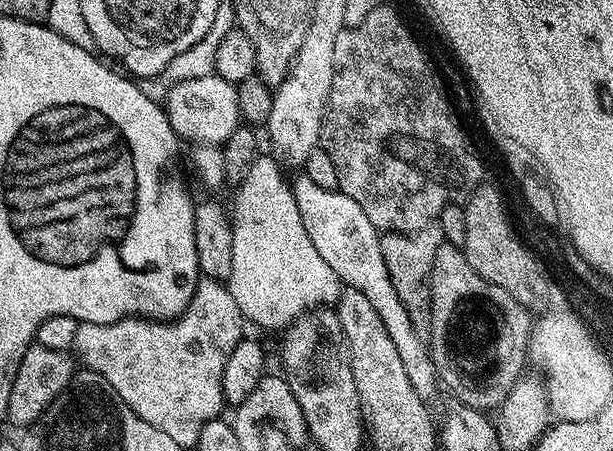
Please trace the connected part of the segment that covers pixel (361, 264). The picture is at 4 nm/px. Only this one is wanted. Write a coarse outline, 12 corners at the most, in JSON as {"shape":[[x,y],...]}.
{"shape":[[303,173],[304,229],[343,286],[382,319],[414,391],[440,391],[427,342],[394,290],[380,231]]}

